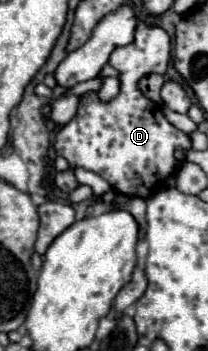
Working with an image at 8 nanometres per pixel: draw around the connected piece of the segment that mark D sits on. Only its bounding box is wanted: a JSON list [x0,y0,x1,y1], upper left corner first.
[54,22,190,198]

